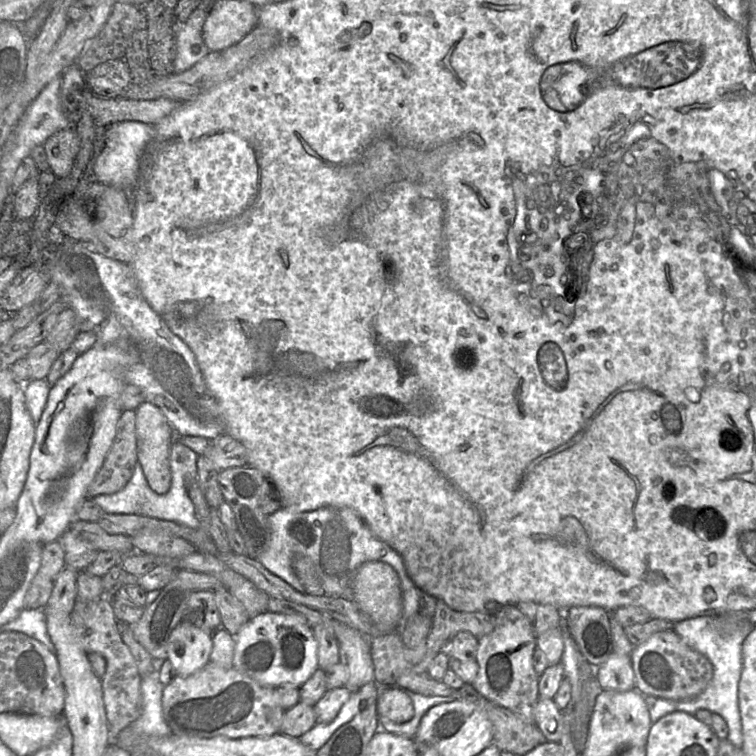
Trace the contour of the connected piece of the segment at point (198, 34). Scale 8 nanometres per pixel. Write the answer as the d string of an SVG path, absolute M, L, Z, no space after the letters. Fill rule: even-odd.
M197 8L177 32L177 55L174 73L183 73L205 58L209 49L203 40L203 26L209 10Z

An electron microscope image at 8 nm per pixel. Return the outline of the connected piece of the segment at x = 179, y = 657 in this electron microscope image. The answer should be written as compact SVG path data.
M182 620L172 631L167 649L167 659L178 676L189 676L210 662L213 633Z

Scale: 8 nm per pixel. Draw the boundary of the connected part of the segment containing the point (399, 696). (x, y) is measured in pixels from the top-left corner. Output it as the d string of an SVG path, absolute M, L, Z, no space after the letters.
M400 688L381 691L377 698L378 717L384 716L395 723L409 721L414 715L411 699Z

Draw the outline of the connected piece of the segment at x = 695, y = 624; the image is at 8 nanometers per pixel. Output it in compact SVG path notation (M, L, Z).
M703 615L679 622L674 622L672 630L679 635L692 649L706 656L713 666L713 678L707 688L697 697L688 700L671 700L655 696L644 696L651 722L661 717L682 711L694 716L697 710L706 709L724 718L728 725L727 740L733 745L742 746L742 725L738 706L738 684L742 672L742 646L753 630L750 621L736 618L724 618L721 615Z

